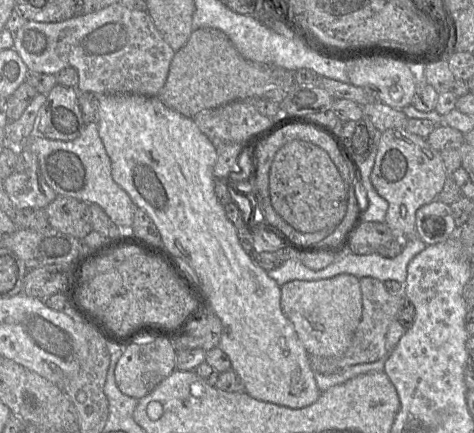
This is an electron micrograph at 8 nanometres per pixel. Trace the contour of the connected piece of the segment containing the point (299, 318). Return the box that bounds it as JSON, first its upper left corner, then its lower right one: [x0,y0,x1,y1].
[280,273,361,357]

